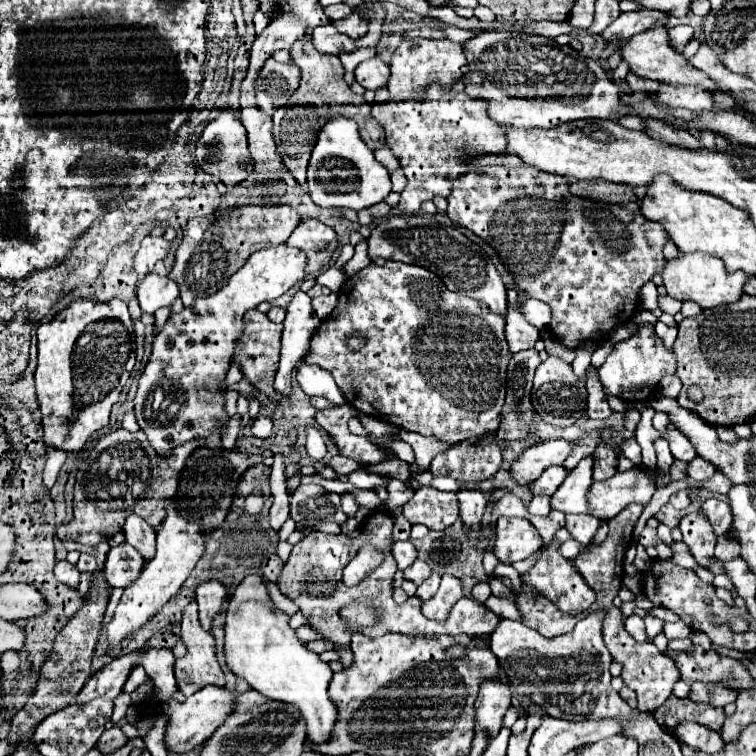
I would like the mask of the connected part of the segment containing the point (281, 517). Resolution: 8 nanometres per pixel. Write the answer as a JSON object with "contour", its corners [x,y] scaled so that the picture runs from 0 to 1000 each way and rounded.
{"contour":[[[364,601],[364,614],[358,619],[358,656],[361,656],[361,669],[356,677],[356,693],[361,696],[364,704],[372,701],[372,696],[377,693],[377,688],[382,685],[382,653],[377,646],[377,614],[374,614],[374,603]]]}

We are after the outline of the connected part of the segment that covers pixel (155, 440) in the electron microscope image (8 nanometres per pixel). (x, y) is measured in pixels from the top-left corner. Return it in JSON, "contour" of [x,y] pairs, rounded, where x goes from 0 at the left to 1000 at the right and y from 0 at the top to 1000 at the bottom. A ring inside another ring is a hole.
{"contour":[[[369,323],[353,331],[343,331],[337,336],[332,336],[332,341],[327,344],[327,349],[308,362],[308,368],[290,381],[284,389],[271,392],[271,394],[261,394],[250,407],[242,407],[239,413],[226,413],[221,429],[208,439],[208,444],[202,447],[202,463],[200,463],[200,474],[184,500],[184,513],[179,521],[179,553],[184,566],[194,574],[194,582],[200,585],[200,590],[205,593],[205,598],[210,603],[221,603],[226,601],[226,595],[231,590],[242,590],[242,585],[253,585],[255,579],[276,579],[282,571],[292,571],[295,563],[303,556],[303,548],[295,542],[298,540],[298,513],[292,513],[292,505],[298,503],[303,484],[306,484],[306,474],[311,466],[311,455],[316,452],[316,447],[321,444],[321,415],[332,407],[340,407],[345,399],[351,397],[364,397],[369,392],[374,392],[388,376],[398,373],[403,368],[403,336],[401,331],[385,328],[380,323]],[[205,511],[213,511],[218,524],[226,529],[221,545],[202,545],[197,553],[189,550],[192,542],[192,532],[197,519],[202,519]]]}

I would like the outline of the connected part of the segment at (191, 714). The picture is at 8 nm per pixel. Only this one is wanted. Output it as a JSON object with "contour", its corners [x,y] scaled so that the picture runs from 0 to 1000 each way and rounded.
{"contour":[[[271,907],[263,915],[258,915],[255,921],[250,921],[247,929],[242,929],[242,931],[237,931],[231,926],[221,929],[218,942],[226,942],[226,952],[218,966],[221,992],[250,995],[258,987],[266,987],[300,952],[300,947],[311,942],[311,931],[313,931],[313,921],[300,915],[295,907]]]}

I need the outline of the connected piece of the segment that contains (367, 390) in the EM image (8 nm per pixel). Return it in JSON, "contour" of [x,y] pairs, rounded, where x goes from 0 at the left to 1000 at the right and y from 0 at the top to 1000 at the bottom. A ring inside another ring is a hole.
{"contour":[[[512,344],[507,352],[499,352],[499,349],[491,347],[485,354],[480,354],[470,365],[459,368],[456,376],[451,378],[448,402],[438,413],[438,418],[425,426],[422,437],[417,439],[417,444],[411,450],[411,471],[409,474],[417,481],[427,484],[433,492],[440,495],[448,516],[454,519],[454,524],[456,524],[456,529],[464,540],[470,540],[470,542],[475,542],[485,550],[501,553],[507,558],[522,561],[525,566],[533,566],[533,569],[541,569],[541,571],[554,571],[560,577],[578,577],[578,579],[591,582],[594,587],[604,587],[604,585],[618,582],[618,579],[631,579],[631,577],[639,577],[639,574],[655,574],[655,569],[660,566],[660,542],[665,540],[665,526],[668,526],[668,516],[671,516],[671,481],[679,471],[673,466],[673,458],[671,458],[671,450],[668,450],[668,442],[665,442],[665,426],[668,426],[668,421],[649,413],[639,399],[623,397],[618,392],[610,392],[610,389],[591,384],[589,376],[573,360],[567,360],[557,352],[544,352],[544,349],[520,347],[520,344]],[[464,439],[475,439],[485,447],[485,455],[480,458],[478,466],[462,466],[459,463],[456,447]]]}

